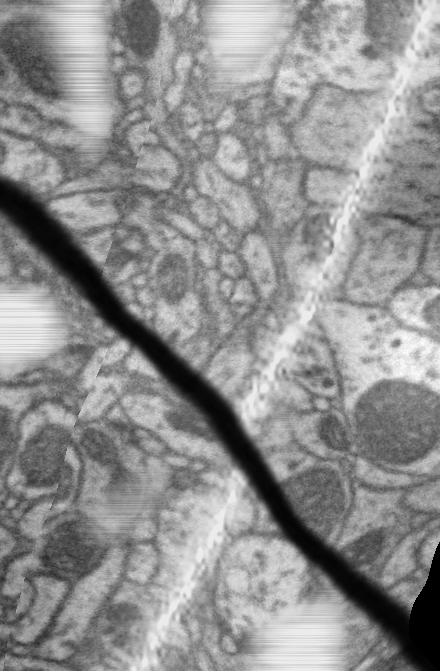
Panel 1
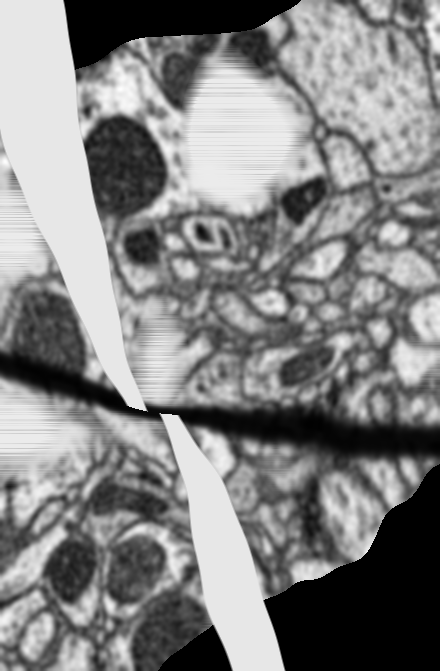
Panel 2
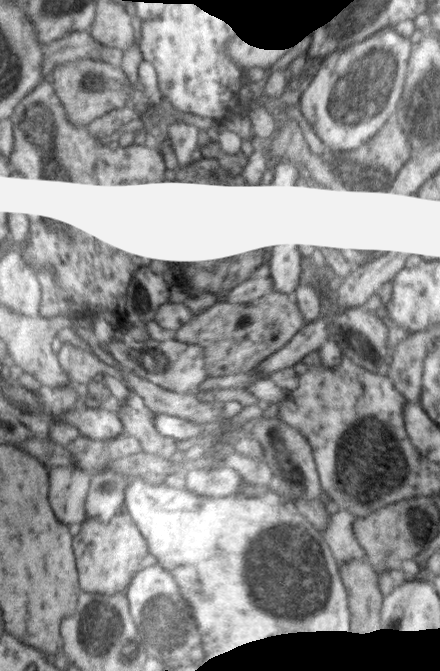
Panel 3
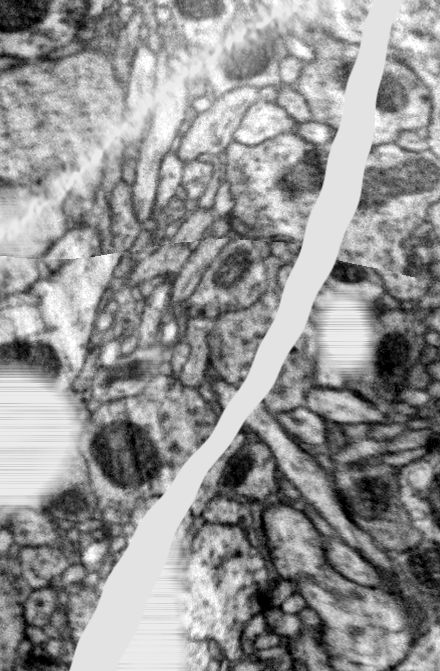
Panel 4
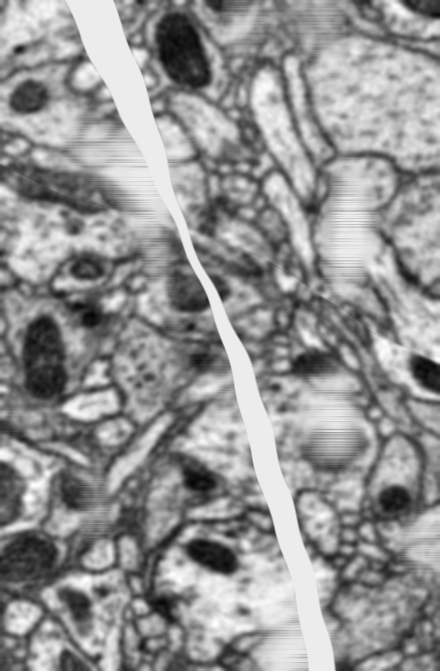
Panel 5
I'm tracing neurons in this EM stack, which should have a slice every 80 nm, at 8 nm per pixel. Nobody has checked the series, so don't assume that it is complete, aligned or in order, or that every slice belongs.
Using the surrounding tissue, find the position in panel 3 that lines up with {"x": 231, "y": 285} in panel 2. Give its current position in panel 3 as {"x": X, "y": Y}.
{"x": 200, "y": 436}

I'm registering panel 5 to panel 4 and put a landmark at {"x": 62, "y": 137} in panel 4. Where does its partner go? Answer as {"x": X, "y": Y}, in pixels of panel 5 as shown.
{"x": 381, "y": 127}

